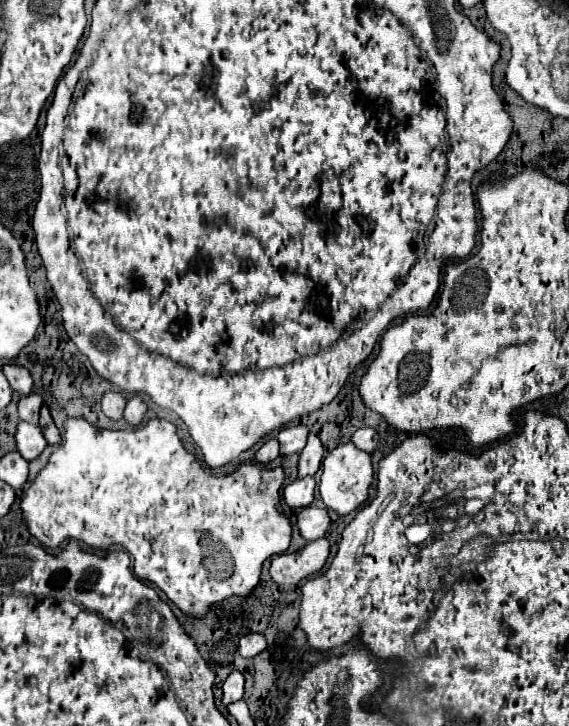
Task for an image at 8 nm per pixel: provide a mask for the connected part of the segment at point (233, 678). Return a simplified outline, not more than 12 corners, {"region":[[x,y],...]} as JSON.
{"region":[[233,671],[223,683],[223,707],[243,697],[243,675]]}

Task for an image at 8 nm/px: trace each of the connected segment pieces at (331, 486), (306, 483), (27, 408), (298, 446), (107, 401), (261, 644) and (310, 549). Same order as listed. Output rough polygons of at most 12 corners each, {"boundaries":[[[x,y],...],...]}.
{"boundaries":[[[351,441],[323,461],[319,493],[337,515],[369,497],[373,465]],[[295,479],[283,489],[291,509],[309,507],[315,479]],[[39,393],[21,395],[17,413],[21,421],[37,423]],[[287,425],[277,441],[281,455],[301,453],[307,441],[305,425]],[[107,391],[101,399],[101,411],[109,419],[123,419],[125,397]],[[249,633],[239,639],[239,653],[247,659],[265,651],[265,637]],[[317,539],[295,553],[275,555],[271,577],[297,585],[323,569],[329,541]]]}

